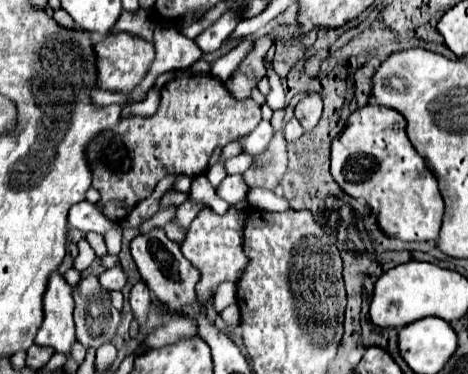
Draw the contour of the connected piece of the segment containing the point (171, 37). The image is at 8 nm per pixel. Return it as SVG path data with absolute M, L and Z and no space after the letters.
M160 23L154 29L154 45L156 59L152 63L152 69L148 71L148 77L134 89L134 93L148 93L160 73L186 69L202 57L202 49L196 45L194 39L188 39L178 29L166 23Z

